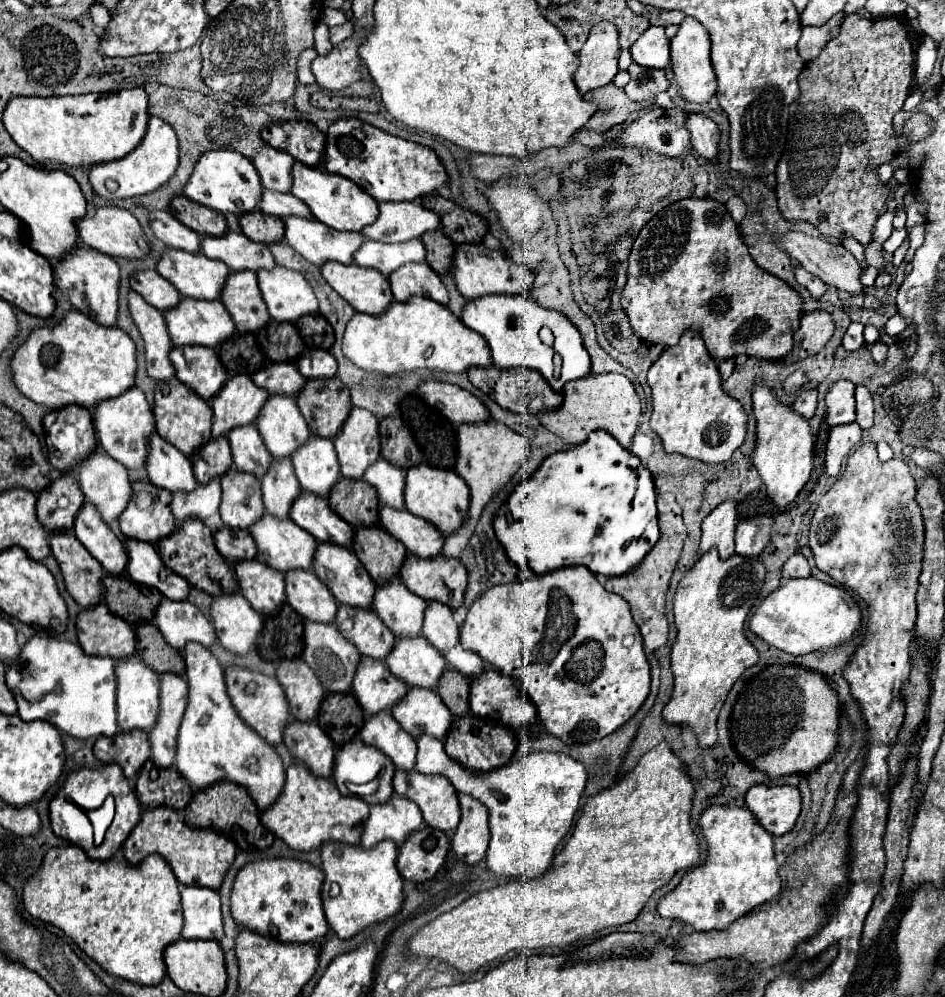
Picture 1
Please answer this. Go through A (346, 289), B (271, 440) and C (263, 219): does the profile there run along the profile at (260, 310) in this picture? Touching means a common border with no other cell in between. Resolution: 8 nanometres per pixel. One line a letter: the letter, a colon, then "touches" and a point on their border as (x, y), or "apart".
A: apart
B: apart
C: apart

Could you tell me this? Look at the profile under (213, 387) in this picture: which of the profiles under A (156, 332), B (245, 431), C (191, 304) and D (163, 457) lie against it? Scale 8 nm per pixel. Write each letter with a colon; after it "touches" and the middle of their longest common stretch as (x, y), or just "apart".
A: touches (170, 361)
B: apart
C: touches (195, 345)
D: apart

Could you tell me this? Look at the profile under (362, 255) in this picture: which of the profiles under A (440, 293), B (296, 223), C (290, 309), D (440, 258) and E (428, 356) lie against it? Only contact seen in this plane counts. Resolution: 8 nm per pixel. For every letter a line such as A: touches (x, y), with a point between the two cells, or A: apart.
A: touches (404, 263)
B: touches (356, 250)
C: apart
D: touches (424, 248)
E: apart

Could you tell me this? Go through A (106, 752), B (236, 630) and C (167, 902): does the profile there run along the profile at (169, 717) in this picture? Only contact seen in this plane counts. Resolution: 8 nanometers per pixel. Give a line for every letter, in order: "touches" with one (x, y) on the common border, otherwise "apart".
A: touches (149, 744)
B: apart
C: apart

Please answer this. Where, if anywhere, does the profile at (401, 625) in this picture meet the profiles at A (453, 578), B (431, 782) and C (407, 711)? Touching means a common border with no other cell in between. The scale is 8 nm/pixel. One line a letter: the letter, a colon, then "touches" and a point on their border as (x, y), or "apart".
A: touches (410, 589)
B: apart
C: apart

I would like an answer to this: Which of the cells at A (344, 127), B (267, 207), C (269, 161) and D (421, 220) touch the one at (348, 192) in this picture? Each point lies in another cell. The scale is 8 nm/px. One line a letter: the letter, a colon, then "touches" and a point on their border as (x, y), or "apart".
A: touches (351, 181)
B: touches (302, 202)
C: touches (290, 175)
D: touches (375, 220)

